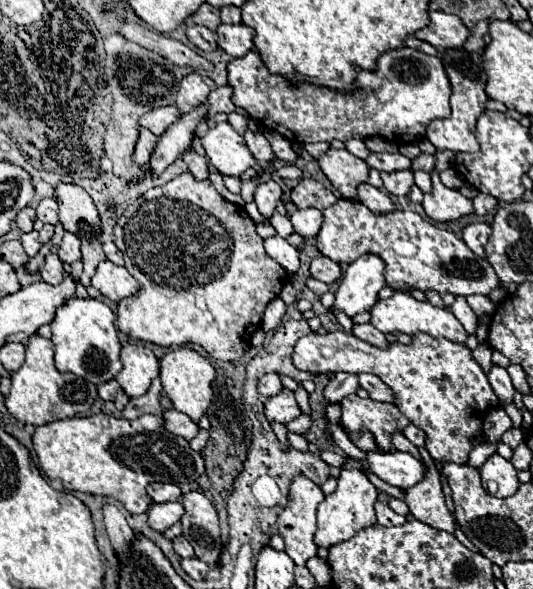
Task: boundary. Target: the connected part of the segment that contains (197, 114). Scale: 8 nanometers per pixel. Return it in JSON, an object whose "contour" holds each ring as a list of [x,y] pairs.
{"contour":[[[202,104],[196,110],[182,114],[180,120],[176,124],[172,124],[172,128],[168,128],[168,132],[158,140],[156,152],[152,154],[152,160],[148,164],[148,170],[152,174],[160,174],[166,166],[170,166],[176,160],[178,154],[188,150],[192,136],[196,132],[196,126],[198,126],[198,122],[204,120],[206,110],[208,108]]]}

